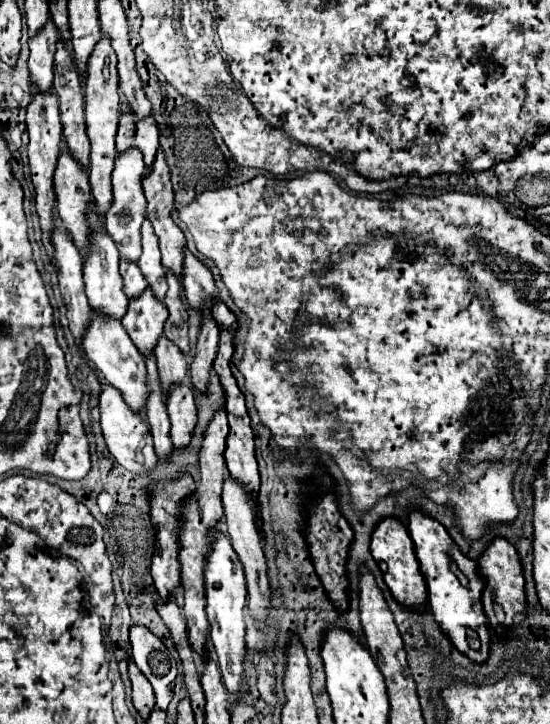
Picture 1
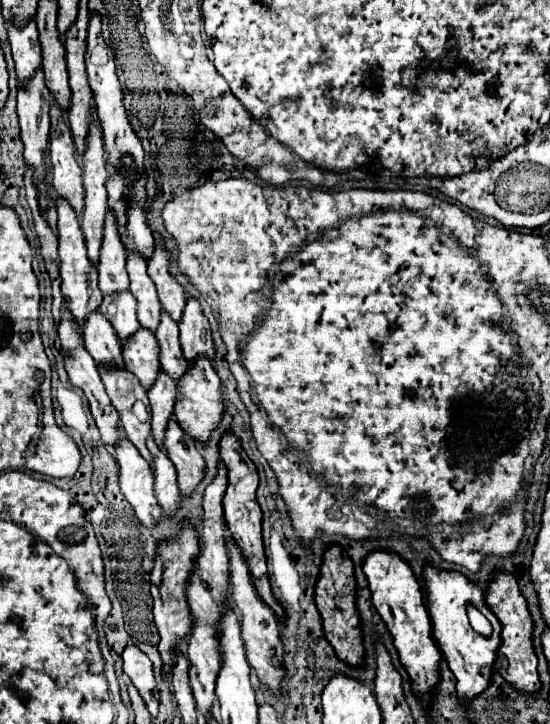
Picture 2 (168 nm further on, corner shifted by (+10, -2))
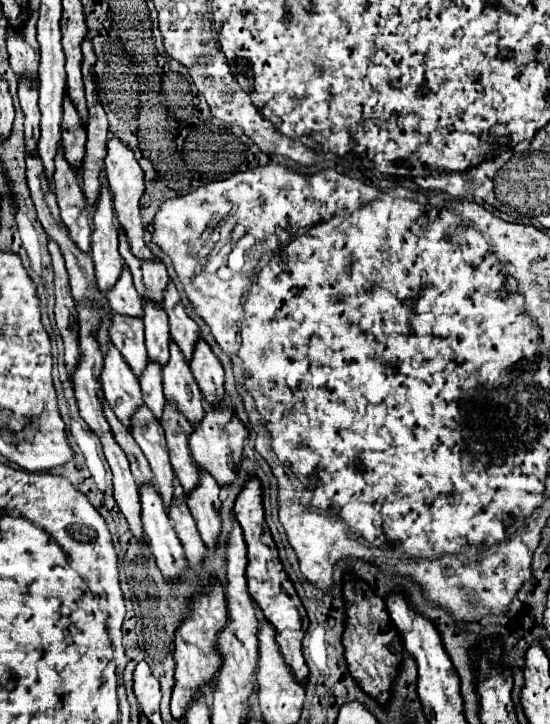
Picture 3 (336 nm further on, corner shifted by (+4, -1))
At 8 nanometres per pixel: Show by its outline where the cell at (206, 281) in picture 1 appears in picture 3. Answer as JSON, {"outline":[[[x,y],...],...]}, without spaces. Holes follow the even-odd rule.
{"outline":[[[200,336],[194,346],[194,356],[190,360],[190,370],[202,388],[208,402],[220,402],[224,396],[224,368],[214,356],[210,344]]]}

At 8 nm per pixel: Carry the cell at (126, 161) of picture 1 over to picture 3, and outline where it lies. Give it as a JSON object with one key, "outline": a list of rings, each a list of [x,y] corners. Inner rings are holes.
{"outline":[[[122,268],[122,276],[106,292],[106,298],[114,312],[122,312],[126,316],[142,316],[142,298],[138,296],[138,292],[134,288],[128,268]]]}

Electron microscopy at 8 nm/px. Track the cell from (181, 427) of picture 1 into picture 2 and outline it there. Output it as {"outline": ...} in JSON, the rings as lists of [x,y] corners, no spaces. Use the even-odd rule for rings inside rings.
{"outline":[[[174,419],[168,425],[164,445],[166,445],[170,461],[174,463],[176,471],[178,471],[180,493],[184,497],[190,497],[194,493],[194,489],[198,487],[198,483],[204,479],[206,463],[200,457],[200,453],[196,451],[194,441],[186,433],[182,433],[182,429],[176,425]]]}

